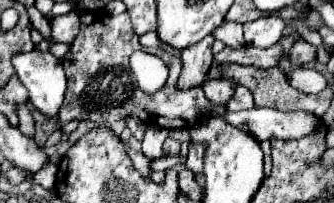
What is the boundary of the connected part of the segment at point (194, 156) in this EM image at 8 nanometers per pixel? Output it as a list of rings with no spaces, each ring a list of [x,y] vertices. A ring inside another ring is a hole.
[[[193,146],[193,148],[189,148],[185,166],[187,166],[191,172],[195,172],[195,176],[203,172],[203,146]]]

